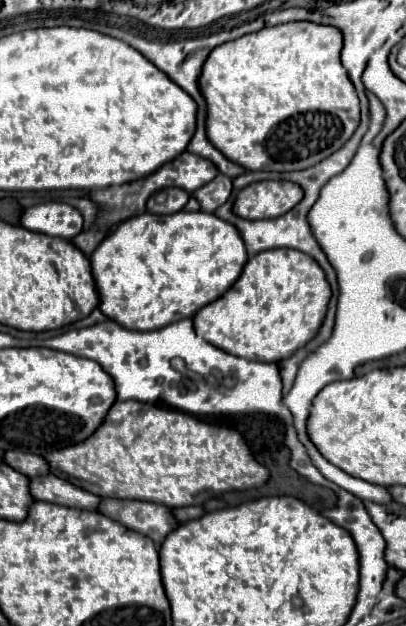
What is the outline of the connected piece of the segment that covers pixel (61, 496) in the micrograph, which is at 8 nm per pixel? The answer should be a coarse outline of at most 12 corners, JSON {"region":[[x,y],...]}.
{"region":[[33,478],[35,500],[97,510],[99,496],[57,478]]}

